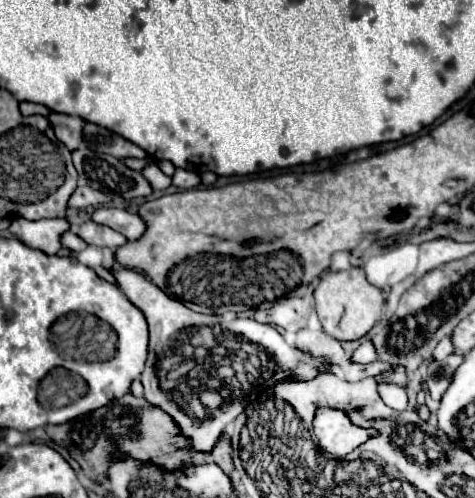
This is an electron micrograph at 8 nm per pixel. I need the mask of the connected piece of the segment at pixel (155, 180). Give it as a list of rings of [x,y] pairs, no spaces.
[[[150,161],[150,163],[142,169],[142,175],[144,175],[146,181],[152,185],[152,189],[166,189],[166,187],[172,183],[172,179],[166,177],[166,175],[160,171],[160,167],[156,165],[156,161]]]

